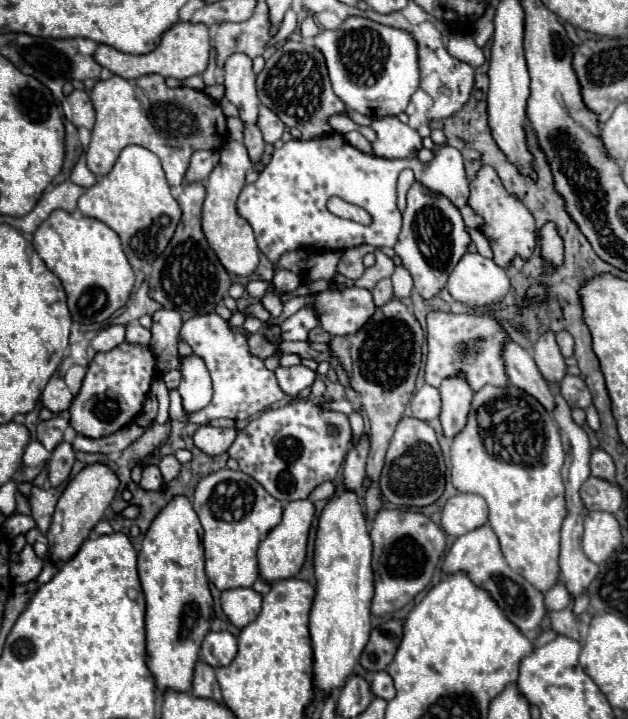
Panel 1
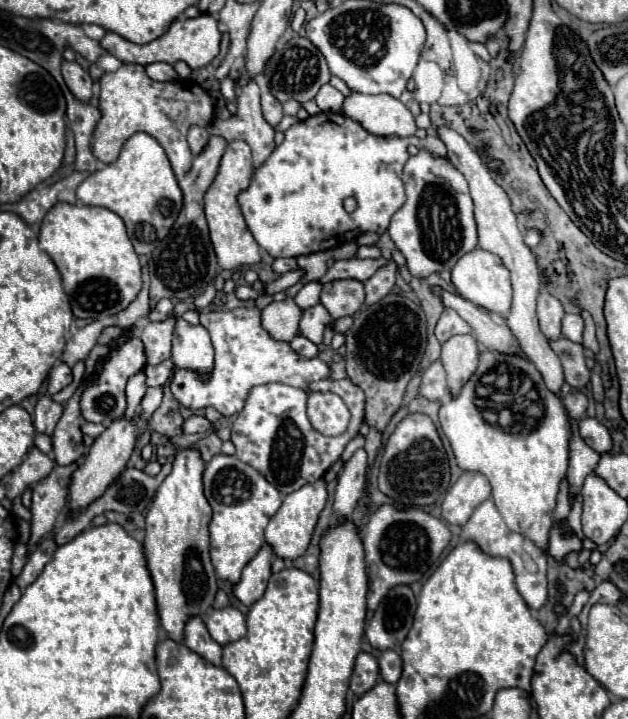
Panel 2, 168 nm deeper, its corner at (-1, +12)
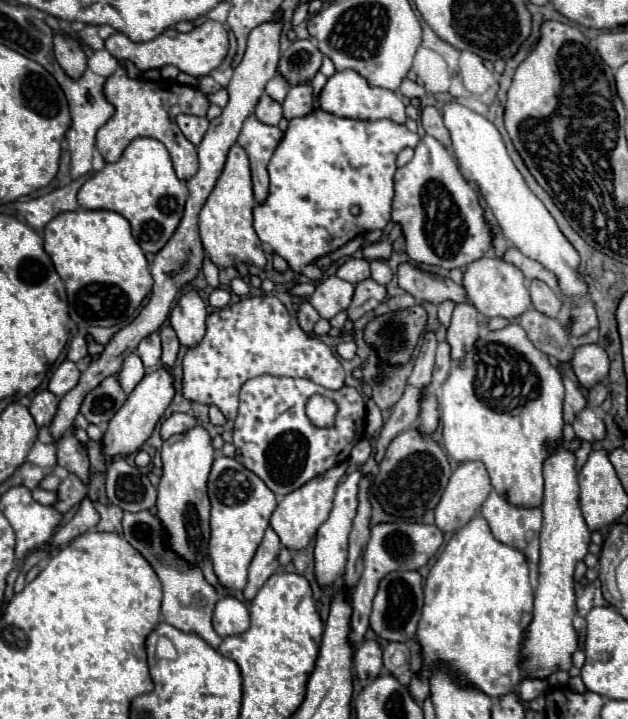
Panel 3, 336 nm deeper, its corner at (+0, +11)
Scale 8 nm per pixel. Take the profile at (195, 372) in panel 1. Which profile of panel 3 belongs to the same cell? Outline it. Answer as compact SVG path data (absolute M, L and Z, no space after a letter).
M188 291L178 299L176 307L170 311L170 325L182 345L192 347L200 337L204 337L206 315L206 305L198 291Z

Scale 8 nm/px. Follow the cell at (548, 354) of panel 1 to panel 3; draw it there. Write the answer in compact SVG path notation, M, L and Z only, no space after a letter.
M530 281L530 297L534 309L540 309L542 313L548 313L548 317L556 317L558 311L562 309L560 297L544 283L544 281Z

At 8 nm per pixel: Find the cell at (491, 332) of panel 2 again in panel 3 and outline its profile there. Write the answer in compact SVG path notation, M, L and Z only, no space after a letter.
M400 263L398 265L398 285L410 293L418 303L442 303L446 299L450 301L466 301L466 293L462 285L456 285L452 279L422 271L414 267L412 263Z

